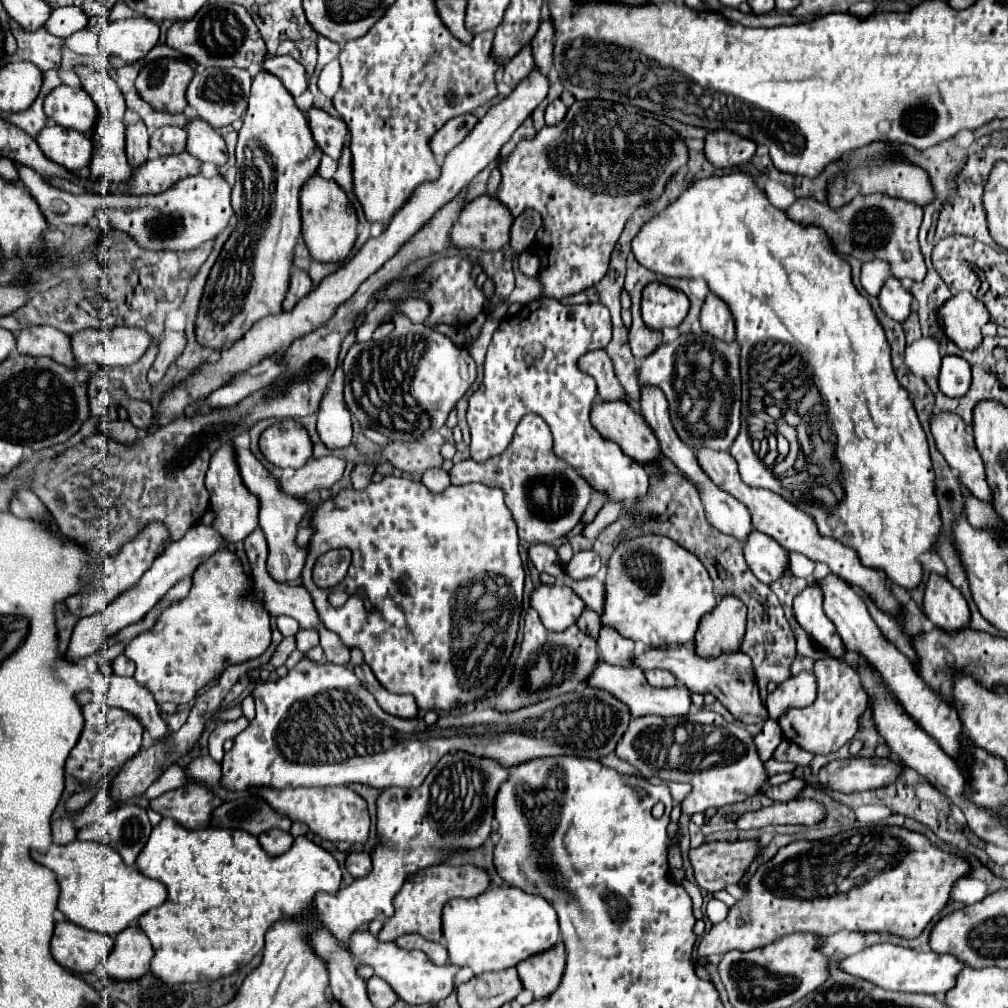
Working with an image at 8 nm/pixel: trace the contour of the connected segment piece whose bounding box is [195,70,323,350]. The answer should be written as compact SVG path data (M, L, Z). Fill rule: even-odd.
M259 70L259 74L253 76L249 108L243 118L243 128L239 130L235 154L237 182L233 186L233 208L237 216L237 226L231 238L225 242L223 252L219 254L209 274L195 328L199 344L219 350L237 342L257 320L281 312L281 302L289 286L293 246L297 244L297 236L301 232L299 190L305 184L305 180L317 170L319 160L323 156L323 152L317 150L305 112L295 106L293 96L273 74Z

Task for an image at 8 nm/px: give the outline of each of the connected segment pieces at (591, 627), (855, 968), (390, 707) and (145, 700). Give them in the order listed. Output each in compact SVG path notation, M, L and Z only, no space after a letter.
M585 608L585 612L583 612L581 618L577 620L577 626L579 626L581 630L585 630L589 636L597 638L597 634L599 634L599 628L597 628L597 612Z
M875 944L867 946L865 950L851 954L839 962L839 968L843 972L849 972L851 976L859 976L863 980L869 980L885 990L897 990L897 992L921 992L921 994L945 994L955 986L955 976L965 968L963 962L959 962L955 956L935 954L935 952L913 952L909 948L901 948L895 944Z
M363 664L363 668L359 666L359 670L363 670L363 672L359 672L361 682L365 684L365 688L373 694L373 698L377 700L377 704L379 704L385 712L389 712L391 716L397 716L397 718L405 718L405 720L411 720L413 716L419 714L419 708L417 708L413 696L401 696L401 694L393 694L393 692L385 690L385 688L377 682L377 678L375 678L373 672L369 670L369 666L365 666L365 664Z
M111 674L109 690L107 690L107 704L135 714L155 740L165 736L167 728L159 716L159 706L155 702L153 694L147 688L143 688L141 684L137 684L133 678L123 678L123 676Z

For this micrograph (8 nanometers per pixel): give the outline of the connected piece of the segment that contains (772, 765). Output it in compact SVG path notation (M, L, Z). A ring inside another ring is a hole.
M773 758L765 762L765 772L767 772L767 776L779 774L779 772L793 772L793 768L795 768L795 764L791 764L791 762L777 762L777 760L773 760Z

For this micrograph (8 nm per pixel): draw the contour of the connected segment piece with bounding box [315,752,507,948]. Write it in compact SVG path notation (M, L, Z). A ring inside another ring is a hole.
M455 752L445 754L435 768L429 772L425 782L415 790L403 790L403 788L387 788L381 792L377 800L377 832L379 832L379 844L375 846L371 858L373 858L373 870L369 876L355 880L351 886L335 892L335 894L319 894L315 898L315 918L323 922L347 948L349 936L363 924L369 924L379 912L385 916L393 914L393 896L401 890L403 882L409 874L427 868L431 864L439 864L443 858L447 858L449 852L459 848L477 848L481 846L491 830L493 830L493 798L497 794L497 788L501 782L507 780L507 770L499 766L493 760L483 760L469 756L467 752Z

